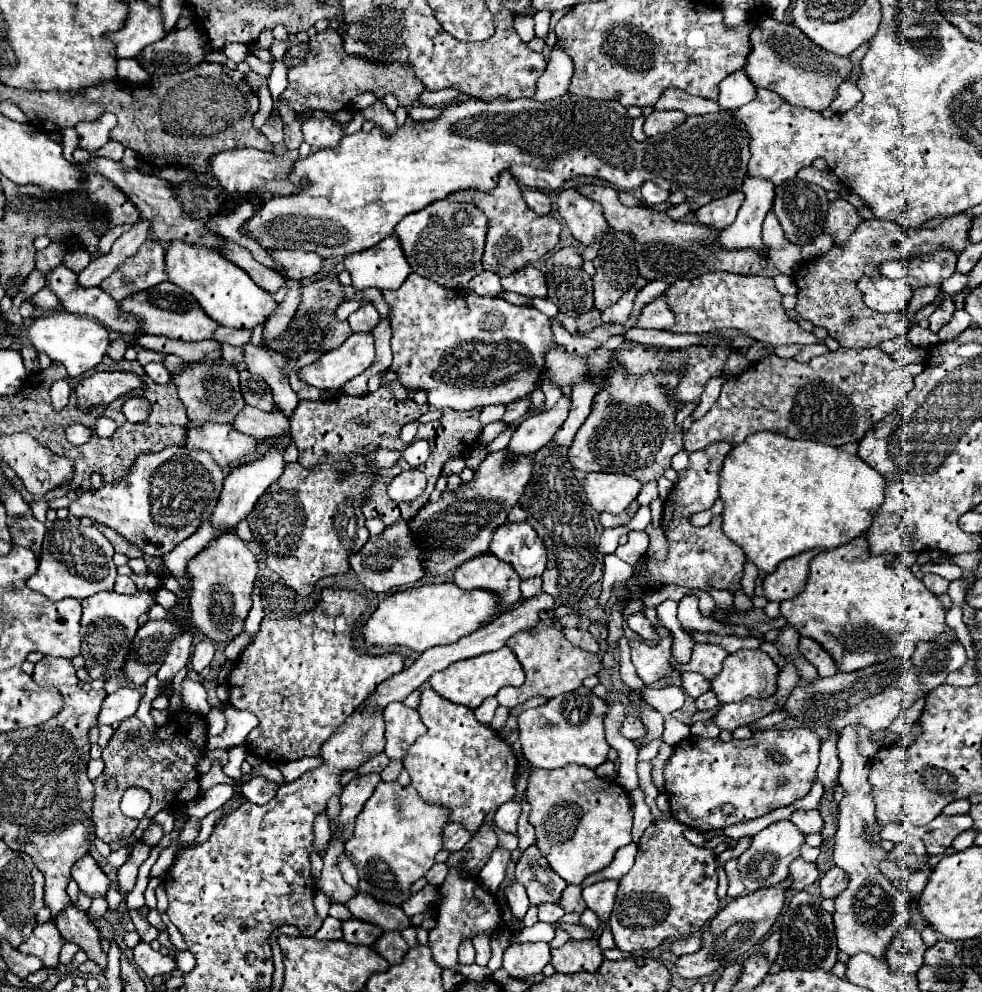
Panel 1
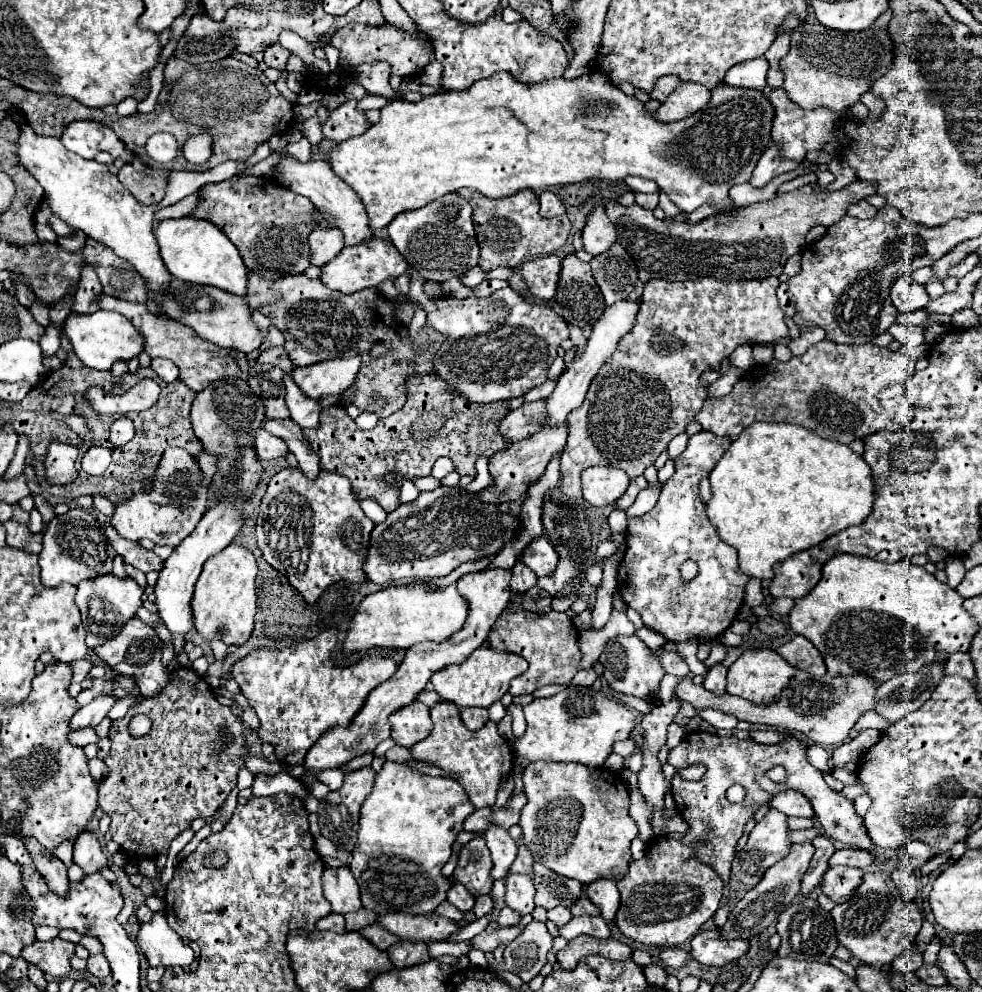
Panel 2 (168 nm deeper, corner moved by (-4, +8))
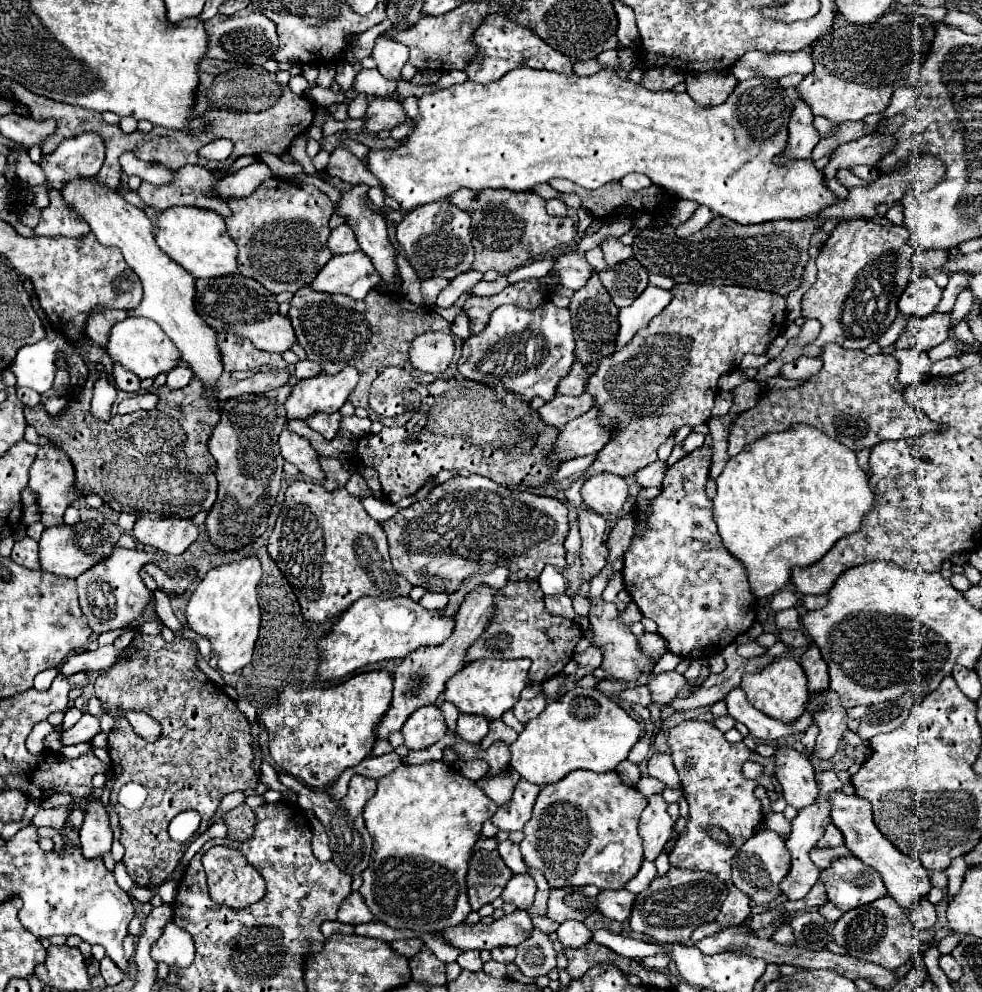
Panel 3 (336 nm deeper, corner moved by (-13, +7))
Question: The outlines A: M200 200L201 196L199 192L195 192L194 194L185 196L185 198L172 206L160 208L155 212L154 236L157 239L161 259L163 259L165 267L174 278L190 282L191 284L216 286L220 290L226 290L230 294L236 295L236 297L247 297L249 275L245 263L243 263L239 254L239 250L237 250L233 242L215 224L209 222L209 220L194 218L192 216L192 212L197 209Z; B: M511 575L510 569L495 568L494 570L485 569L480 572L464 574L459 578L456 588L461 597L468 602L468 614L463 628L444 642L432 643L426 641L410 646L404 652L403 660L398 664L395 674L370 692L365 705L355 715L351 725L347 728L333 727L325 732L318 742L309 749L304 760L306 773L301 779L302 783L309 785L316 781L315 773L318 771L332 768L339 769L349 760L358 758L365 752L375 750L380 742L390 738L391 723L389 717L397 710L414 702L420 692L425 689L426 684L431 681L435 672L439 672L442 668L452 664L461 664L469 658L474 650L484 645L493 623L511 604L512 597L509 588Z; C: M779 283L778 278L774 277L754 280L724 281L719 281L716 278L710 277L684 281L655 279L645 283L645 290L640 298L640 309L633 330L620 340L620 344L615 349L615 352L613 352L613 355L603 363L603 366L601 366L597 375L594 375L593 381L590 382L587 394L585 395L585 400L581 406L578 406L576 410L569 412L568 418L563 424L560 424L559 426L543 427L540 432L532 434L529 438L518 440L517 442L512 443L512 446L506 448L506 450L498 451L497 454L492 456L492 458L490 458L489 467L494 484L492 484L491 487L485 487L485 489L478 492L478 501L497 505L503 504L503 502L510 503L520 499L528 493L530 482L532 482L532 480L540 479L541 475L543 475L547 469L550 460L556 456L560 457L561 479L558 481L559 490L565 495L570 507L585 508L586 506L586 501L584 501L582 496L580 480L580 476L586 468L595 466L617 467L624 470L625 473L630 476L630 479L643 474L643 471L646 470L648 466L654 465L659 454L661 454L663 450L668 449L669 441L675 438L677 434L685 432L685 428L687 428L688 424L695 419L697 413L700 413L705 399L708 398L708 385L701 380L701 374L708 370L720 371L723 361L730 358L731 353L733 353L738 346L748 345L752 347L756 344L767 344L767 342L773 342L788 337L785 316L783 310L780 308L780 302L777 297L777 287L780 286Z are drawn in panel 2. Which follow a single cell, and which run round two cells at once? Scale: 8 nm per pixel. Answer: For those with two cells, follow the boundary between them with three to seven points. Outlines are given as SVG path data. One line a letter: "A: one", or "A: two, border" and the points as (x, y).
A: two, border (191, 215), (178, 218), (164, 218), (155, 224)
B: one
C: two, border (566, 420), (569, 425), (568, 435), (564, 449), (559, 456)

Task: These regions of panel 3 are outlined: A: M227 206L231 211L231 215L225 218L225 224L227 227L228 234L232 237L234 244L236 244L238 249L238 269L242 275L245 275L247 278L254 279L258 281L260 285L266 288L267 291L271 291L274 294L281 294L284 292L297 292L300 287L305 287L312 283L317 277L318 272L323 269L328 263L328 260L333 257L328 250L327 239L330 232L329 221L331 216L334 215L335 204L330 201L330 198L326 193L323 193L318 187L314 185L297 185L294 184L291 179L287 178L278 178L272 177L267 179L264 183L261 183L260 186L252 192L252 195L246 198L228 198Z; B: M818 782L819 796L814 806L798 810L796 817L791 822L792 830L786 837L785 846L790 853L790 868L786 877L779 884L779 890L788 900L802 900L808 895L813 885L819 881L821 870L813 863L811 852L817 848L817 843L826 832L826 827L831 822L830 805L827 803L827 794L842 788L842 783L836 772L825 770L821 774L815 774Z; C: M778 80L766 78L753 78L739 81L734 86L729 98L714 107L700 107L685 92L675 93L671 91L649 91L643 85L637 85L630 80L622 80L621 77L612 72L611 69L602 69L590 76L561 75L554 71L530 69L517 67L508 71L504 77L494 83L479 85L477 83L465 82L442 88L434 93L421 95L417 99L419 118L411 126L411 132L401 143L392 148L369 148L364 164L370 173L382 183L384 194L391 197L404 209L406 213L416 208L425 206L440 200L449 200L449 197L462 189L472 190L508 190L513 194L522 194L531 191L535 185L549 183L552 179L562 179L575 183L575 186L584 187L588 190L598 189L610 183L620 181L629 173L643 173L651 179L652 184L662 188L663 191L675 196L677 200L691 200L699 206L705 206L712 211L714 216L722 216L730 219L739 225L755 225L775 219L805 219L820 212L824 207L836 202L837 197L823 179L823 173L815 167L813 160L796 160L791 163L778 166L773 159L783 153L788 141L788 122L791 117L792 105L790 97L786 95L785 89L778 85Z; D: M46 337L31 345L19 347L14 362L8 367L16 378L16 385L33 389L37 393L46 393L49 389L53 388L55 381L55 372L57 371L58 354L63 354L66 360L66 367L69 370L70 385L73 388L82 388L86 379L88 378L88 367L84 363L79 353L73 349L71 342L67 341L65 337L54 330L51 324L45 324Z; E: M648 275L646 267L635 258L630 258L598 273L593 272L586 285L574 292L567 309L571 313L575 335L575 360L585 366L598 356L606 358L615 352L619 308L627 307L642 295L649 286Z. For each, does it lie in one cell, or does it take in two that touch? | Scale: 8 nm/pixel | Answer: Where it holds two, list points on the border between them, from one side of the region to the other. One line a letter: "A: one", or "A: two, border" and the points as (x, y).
A: one
B: one
C: one
D: one
E: two, border (597, 273), (601, 284), (611, 300), (619, 307)

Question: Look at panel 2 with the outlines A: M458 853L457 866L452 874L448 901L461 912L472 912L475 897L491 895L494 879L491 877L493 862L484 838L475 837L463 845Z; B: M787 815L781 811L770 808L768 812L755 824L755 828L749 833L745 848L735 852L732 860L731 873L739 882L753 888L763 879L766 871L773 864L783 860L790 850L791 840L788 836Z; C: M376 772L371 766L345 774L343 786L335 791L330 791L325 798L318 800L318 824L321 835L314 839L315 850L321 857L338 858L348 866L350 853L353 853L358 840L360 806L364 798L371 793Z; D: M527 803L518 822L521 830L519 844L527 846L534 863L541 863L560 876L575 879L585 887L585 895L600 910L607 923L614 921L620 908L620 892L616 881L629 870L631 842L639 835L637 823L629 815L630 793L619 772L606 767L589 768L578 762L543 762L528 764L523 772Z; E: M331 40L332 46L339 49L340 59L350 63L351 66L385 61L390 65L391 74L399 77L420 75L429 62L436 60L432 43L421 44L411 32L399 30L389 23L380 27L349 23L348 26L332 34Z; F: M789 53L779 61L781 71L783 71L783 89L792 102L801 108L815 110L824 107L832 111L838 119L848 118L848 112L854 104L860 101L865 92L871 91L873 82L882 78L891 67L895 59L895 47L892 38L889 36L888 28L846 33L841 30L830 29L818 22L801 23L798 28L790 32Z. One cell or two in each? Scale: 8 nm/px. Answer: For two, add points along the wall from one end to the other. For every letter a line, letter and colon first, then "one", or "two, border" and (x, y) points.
A: two, border (452, 882), (459, 882), (474, 897)
B: one
C: two, border (321, 835), (329, 839), (339, 849), (344, 849), (349, 853)
D: two, border (615, 881), (607, 878), (596, 879), (585, 887)
E: one
F: one

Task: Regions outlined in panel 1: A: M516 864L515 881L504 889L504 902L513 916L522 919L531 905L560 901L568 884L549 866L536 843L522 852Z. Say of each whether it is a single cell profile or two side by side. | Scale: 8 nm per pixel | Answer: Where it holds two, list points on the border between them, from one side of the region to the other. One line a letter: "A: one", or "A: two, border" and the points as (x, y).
A: two, border (515, 881), (518, 881), (524, 887), (531, 904)

